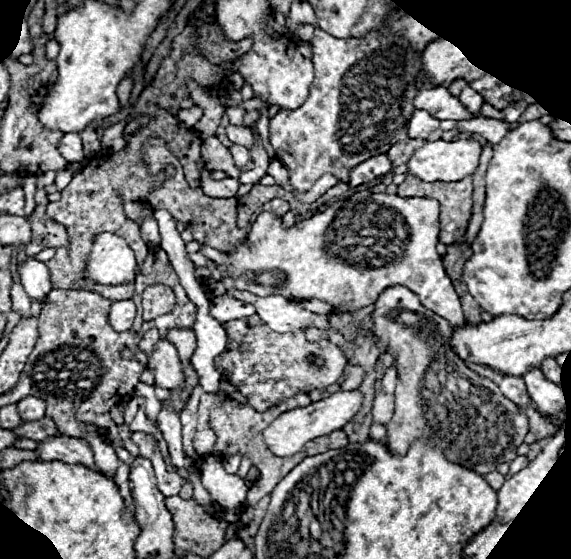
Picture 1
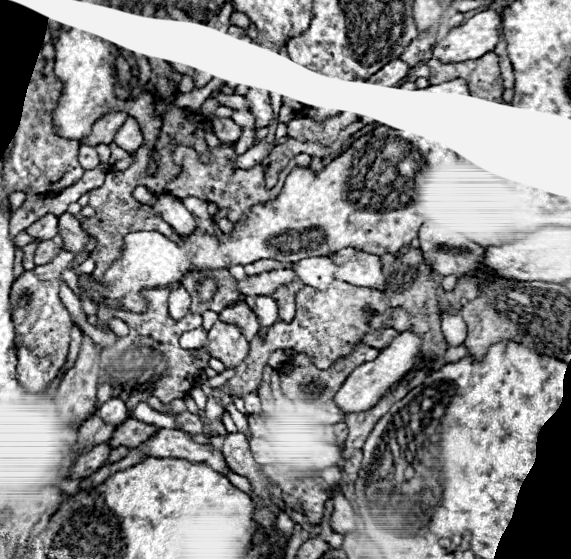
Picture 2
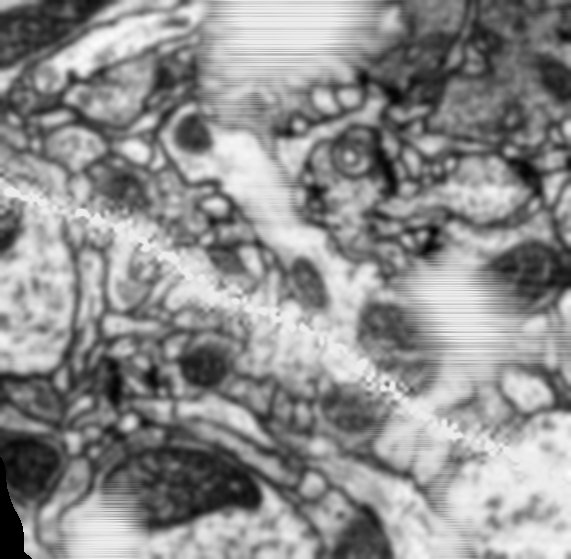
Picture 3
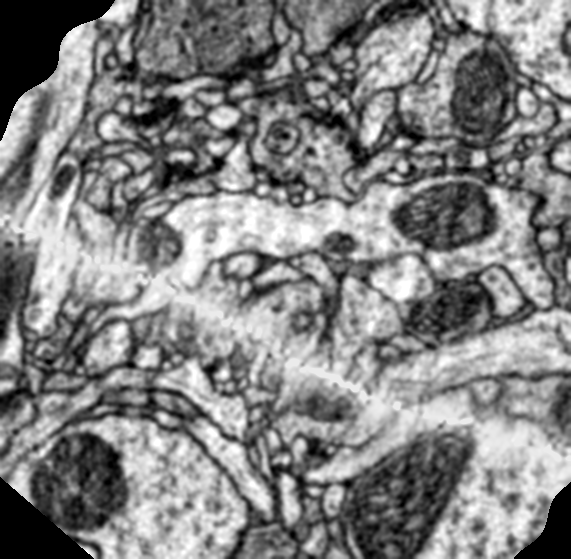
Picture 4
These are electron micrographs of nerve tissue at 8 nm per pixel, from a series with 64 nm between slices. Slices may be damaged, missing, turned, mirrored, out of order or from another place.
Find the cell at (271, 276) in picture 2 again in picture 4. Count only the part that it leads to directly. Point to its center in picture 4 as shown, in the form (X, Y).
(280, 271)

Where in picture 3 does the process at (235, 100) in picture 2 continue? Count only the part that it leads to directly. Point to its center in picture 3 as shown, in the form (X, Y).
(414, 161)

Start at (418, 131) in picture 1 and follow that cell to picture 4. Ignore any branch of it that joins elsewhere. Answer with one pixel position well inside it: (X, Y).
(528, 104)

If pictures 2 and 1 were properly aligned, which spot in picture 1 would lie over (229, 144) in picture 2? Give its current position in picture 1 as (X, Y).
(216, 168)

